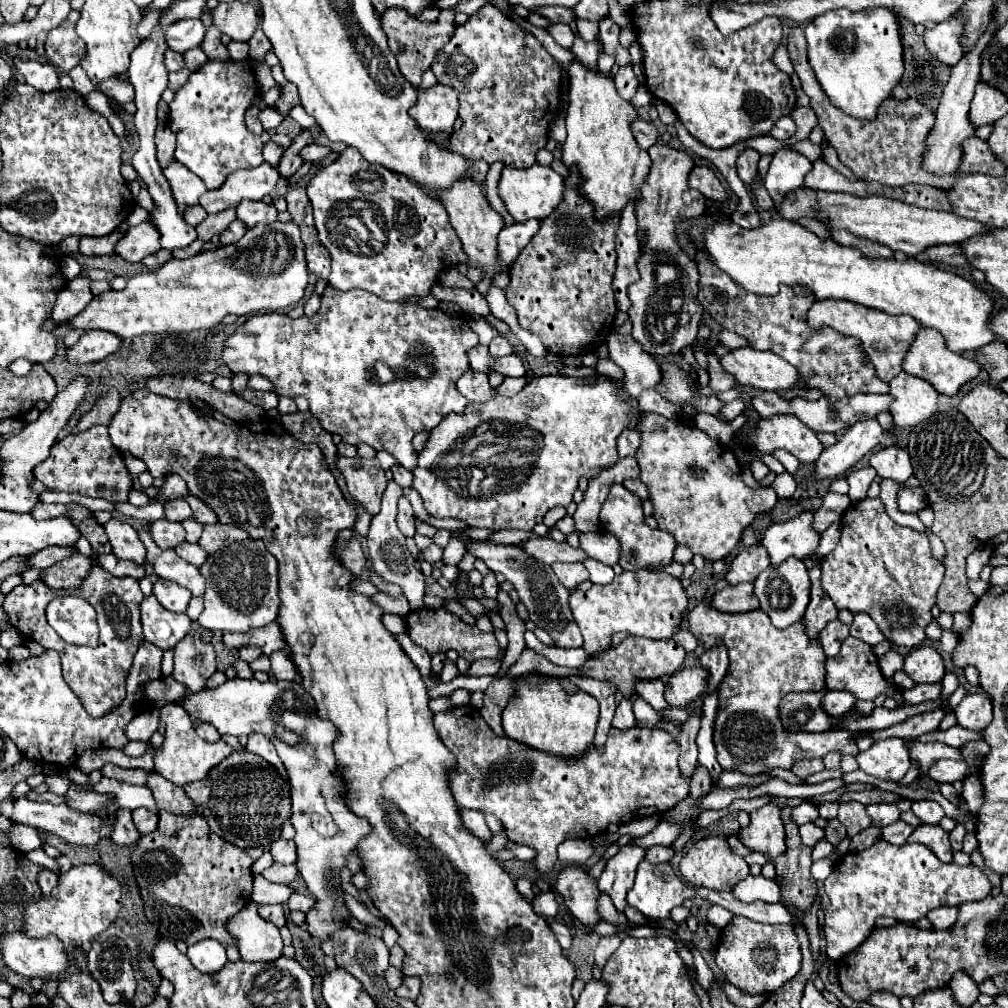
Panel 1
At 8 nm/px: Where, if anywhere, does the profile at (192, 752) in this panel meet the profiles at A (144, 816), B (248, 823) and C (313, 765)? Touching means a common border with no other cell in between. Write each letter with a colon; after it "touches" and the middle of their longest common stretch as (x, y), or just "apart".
A: apart
B: touches (198, 780)
C: touches (186, 711)

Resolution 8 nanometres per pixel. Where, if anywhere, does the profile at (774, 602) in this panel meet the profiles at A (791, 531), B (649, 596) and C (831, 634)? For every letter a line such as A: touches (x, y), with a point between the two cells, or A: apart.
A: touches (785, 560)
B: apart
C: apart

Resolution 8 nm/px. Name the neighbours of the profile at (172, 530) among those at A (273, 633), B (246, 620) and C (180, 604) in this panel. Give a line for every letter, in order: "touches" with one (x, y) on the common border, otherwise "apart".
A: apart
B: apart
C: apart

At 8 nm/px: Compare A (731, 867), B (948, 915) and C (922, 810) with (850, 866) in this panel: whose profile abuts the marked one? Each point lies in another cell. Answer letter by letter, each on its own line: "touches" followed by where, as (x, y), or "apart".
A: apart
B: touches (941, 906)
C: apart

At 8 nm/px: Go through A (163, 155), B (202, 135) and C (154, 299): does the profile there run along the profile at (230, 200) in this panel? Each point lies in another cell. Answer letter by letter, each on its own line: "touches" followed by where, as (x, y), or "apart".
A: apart
B: touches (233, 172)
C: apart

